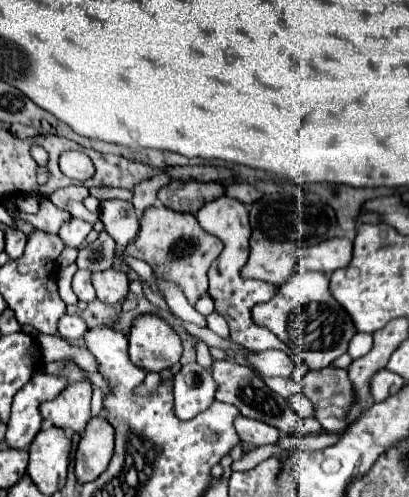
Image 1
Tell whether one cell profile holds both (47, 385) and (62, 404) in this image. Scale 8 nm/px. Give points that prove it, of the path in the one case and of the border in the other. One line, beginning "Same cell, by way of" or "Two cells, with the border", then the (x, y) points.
Two cells, with the border (45, 423), (39, 411), (40, 404), (54, 400), (68, 386), (69, 382)

